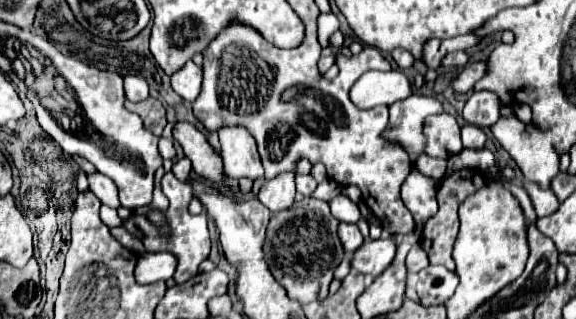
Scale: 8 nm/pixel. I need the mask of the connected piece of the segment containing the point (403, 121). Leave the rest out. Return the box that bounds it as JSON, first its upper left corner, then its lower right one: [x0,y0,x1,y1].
[383,94,443,160]

